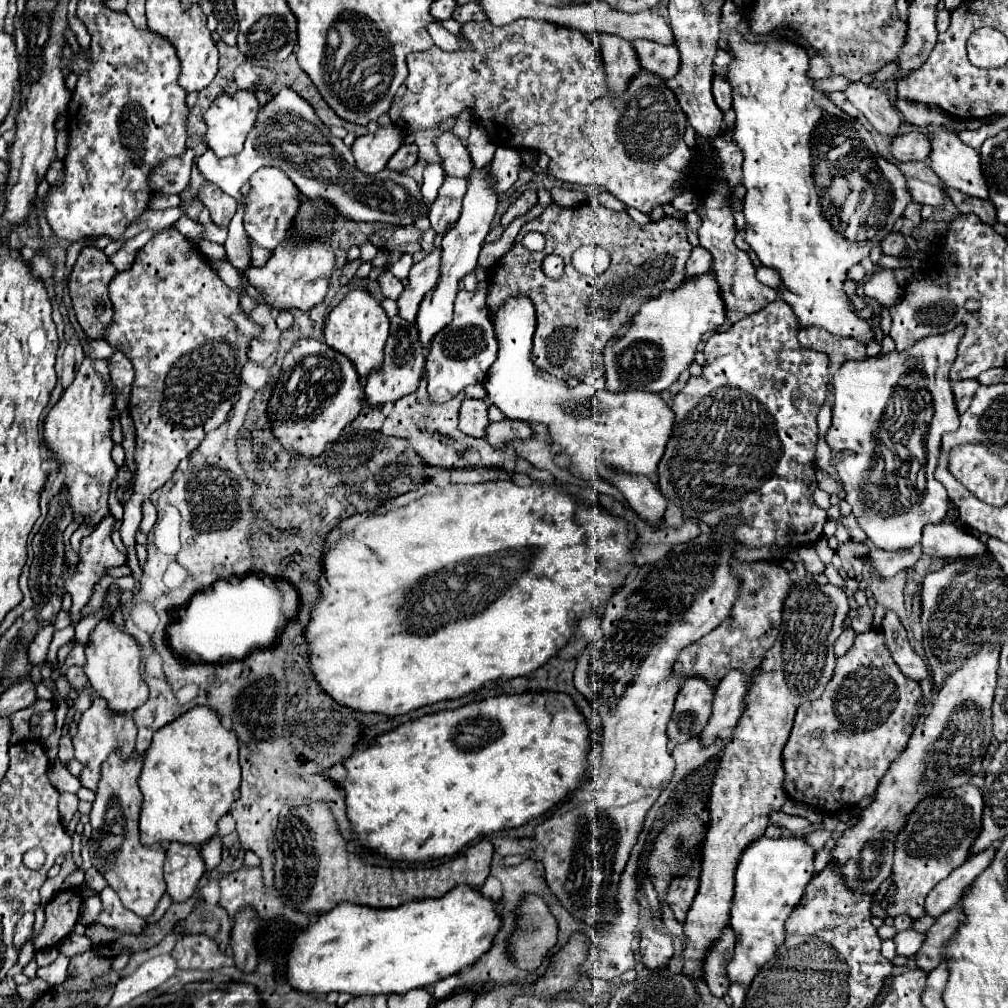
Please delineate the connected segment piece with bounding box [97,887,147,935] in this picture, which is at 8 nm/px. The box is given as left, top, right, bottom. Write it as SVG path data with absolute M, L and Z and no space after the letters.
M105 887L99 897L103 903L103 909L97 917L99 925L105 925L105 927L121 931L121 933L131 933L131 935L143 933L143 929L147 926L146 920L125 909L119 903L119 897L115 895L115 891Z

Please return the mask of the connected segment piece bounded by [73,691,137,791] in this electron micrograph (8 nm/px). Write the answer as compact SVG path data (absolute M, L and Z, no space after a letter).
M91 691L91 695L93 695L93 705L79 719L79 729L77 729L77 735L73 737L73 749L75 749L75 759L83 763L83 771L79 775L81 785L87 787L87 789L91 789L91 791L95 791L97 783L99 783L99 777L101 777L101 765L103 765L103 761L113 751L119 751L123 755L123 759L129 759L133 755L133 749L135 749L135 735L137 735L137 731L135 731L135 723L133 723L131 717L127 717L127 715L107 715L107 709L103 707L103 703L99 703L99 699L95 699L93 691Z

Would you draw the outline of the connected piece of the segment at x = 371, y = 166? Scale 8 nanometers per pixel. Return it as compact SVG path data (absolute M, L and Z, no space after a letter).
M395 125L377 129L375 135L363 135L357 137L351 151L355 157L355 165L359 171L365 175L375 175L379 173L389 157L401 147L401 131L395 129Z

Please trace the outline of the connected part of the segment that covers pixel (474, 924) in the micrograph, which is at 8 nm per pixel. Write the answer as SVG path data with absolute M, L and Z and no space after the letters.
M459 885L441 899L409 901L397 909L373 909L353 903L341 903L335 909L321 913L311 925L299 929L287 953L287 981L299 993L327 995L351 993L363 995L393 995L407 993L409 989L433 985L457 971L473 965L485 955L501 927L501 917L495 913L495 903L481 897L479 891Z

